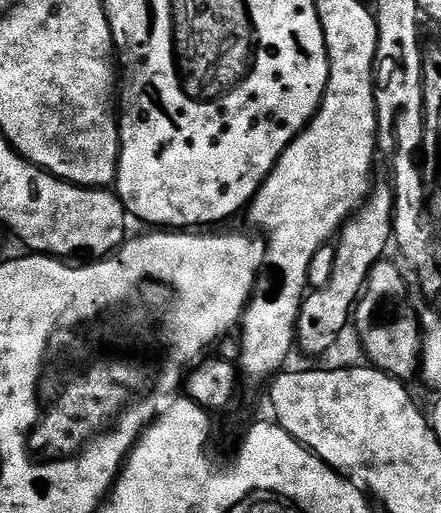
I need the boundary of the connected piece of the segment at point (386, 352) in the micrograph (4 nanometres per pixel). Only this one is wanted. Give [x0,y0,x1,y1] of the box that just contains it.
[354,260,422,380]

